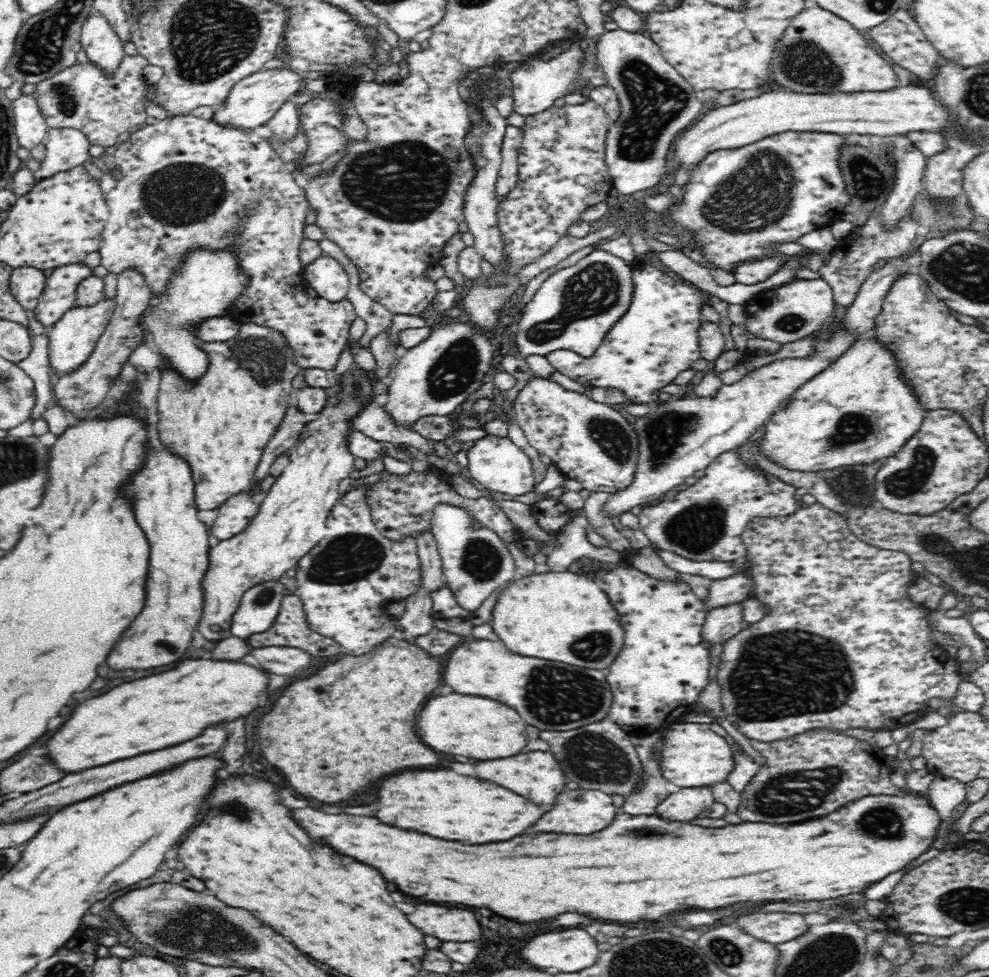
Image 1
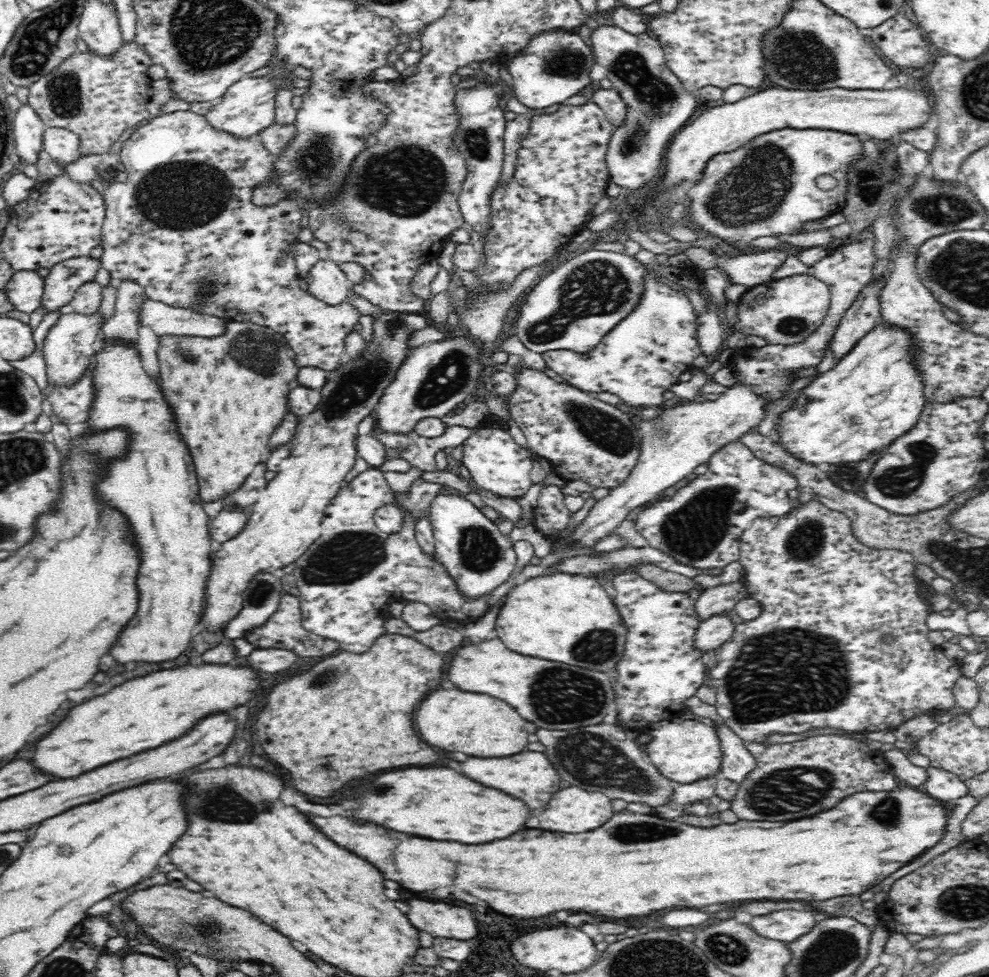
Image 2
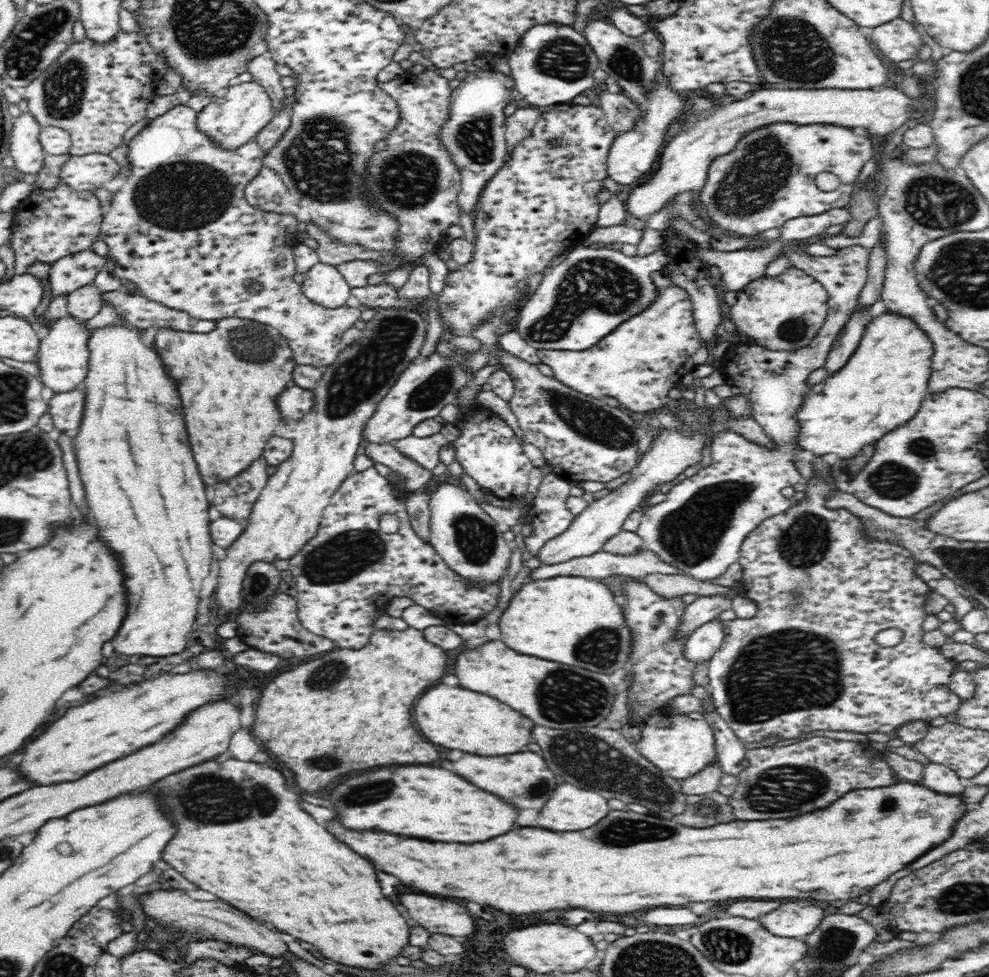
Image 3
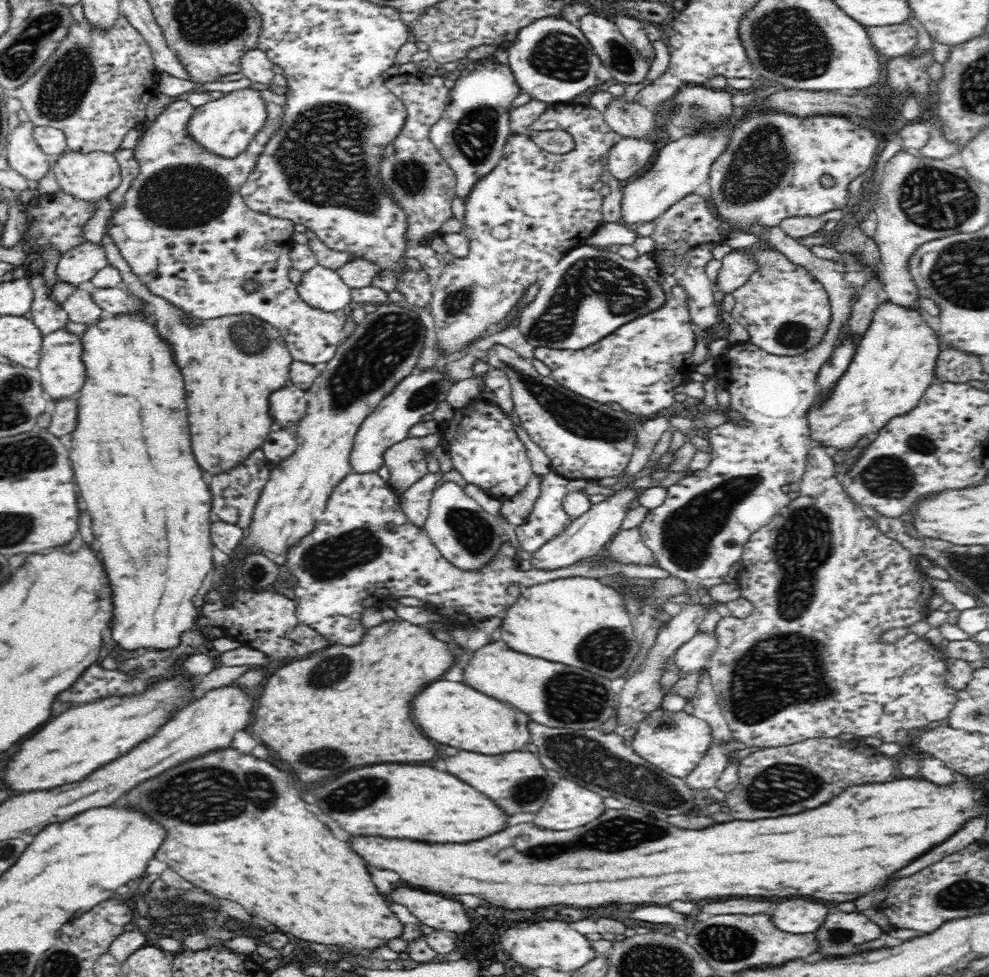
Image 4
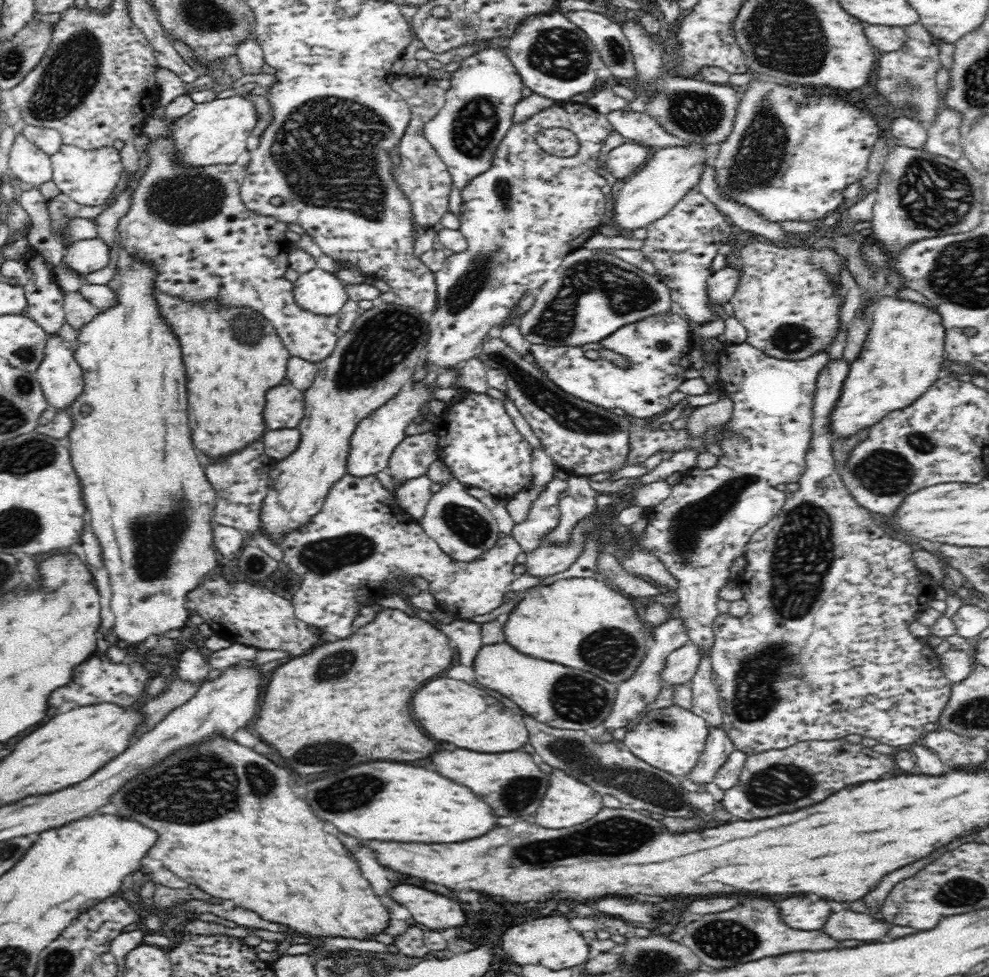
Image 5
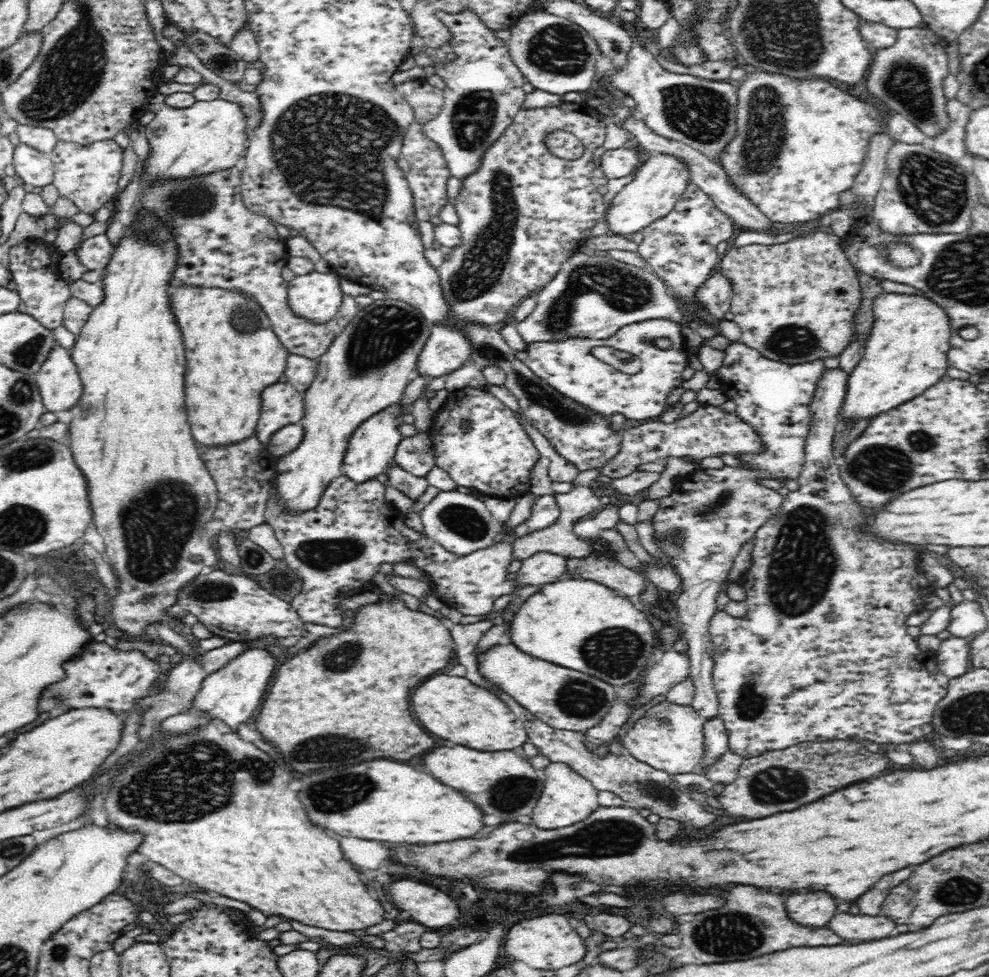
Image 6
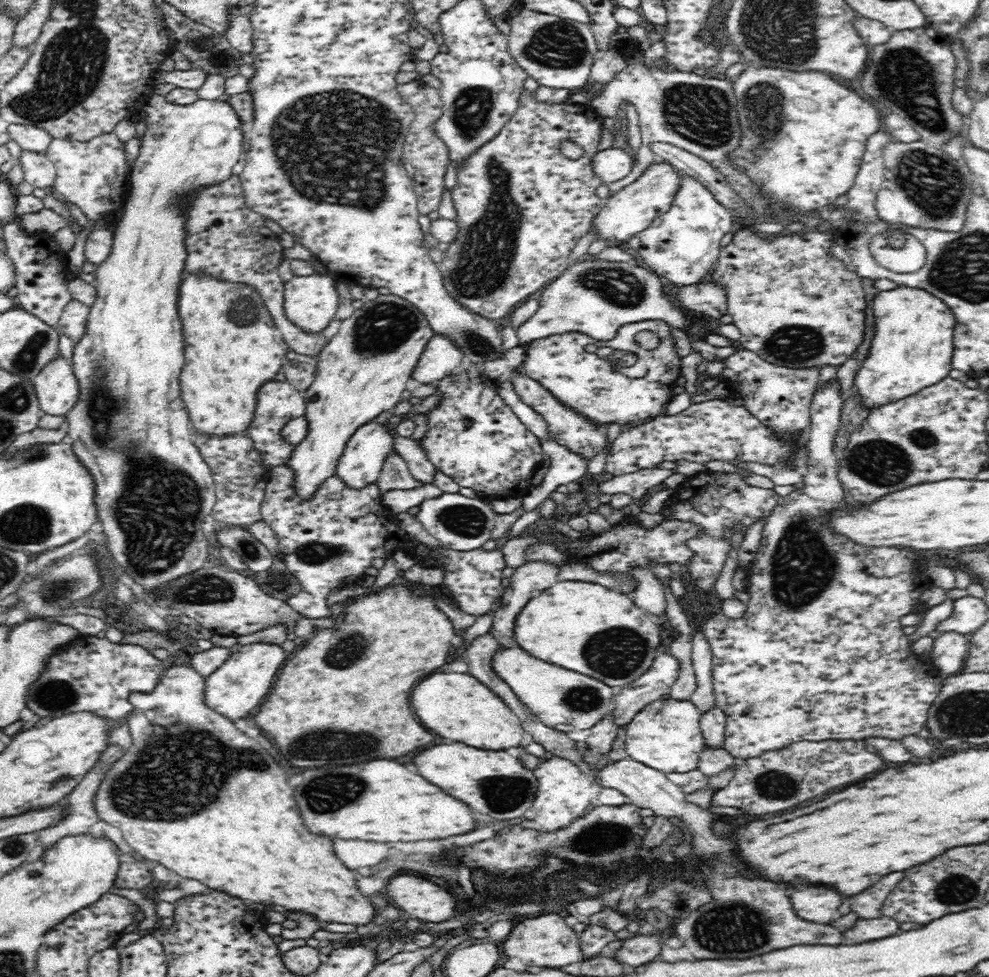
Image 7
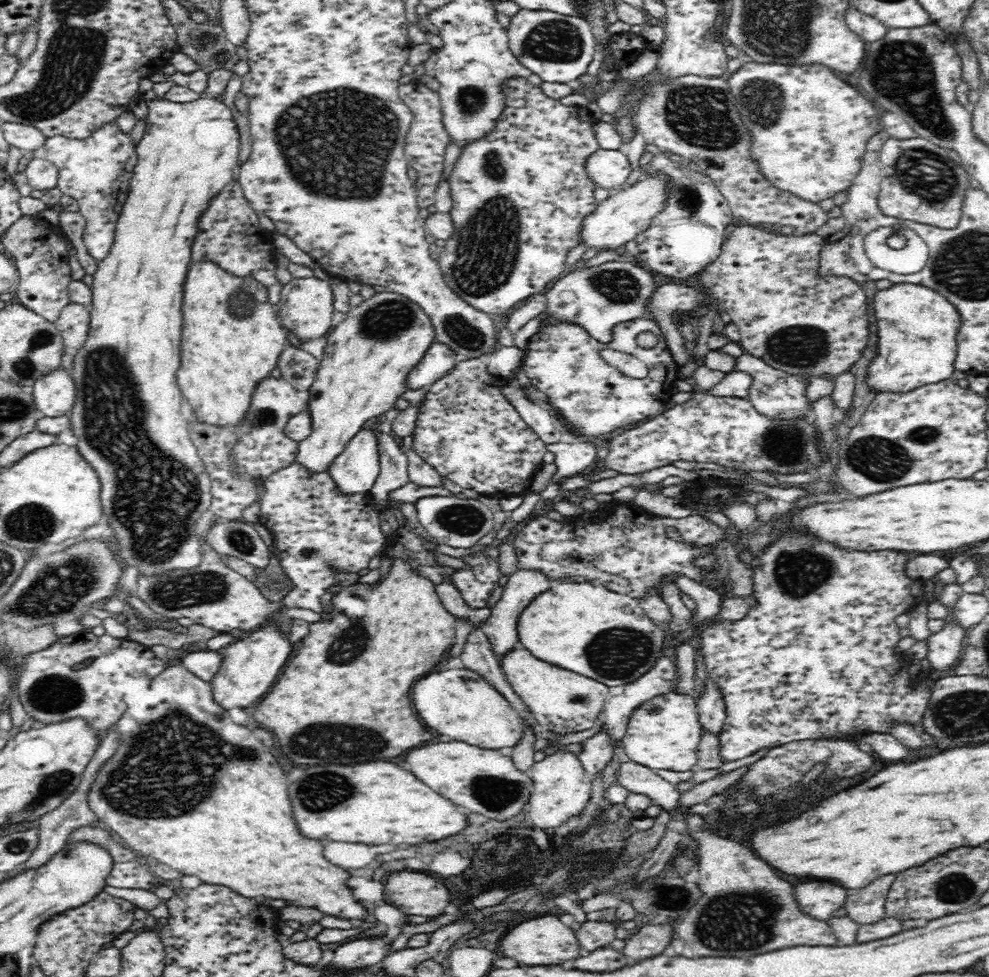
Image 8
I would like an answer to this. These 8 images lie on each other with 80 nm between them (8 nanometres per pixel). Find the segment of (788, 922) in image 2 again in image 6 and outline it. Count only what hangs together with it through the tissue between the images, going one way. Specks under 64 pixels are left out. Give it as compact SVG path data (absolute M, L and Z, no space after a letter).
M826 892L792 894L786 898L788 914L804 926L826 926L836 914L836 900Z

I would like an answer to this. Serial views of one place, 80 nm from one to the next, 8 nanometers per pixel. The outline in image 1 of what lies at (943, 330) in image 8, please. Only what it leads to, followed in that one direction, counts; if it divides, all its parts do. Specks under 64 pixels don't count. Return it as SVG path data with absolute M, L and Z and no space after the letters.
M869 333L858 337L828 368L798 388L785 407L772 414L771 420L764 424L765 434L759 446L765 456L792 470L820 473L838 466L870 464L896 454L920 430L924 416L924 407L914 387L904 379L893 350Z

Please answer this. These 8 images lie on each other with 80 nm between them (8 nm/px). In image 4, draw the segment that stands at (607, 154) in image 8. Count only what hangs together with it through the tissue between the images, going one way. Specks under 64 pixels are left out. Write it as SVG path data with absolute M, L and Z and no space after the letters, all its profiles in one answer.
M619 138L609 149L606 168L614 178L628 182L650 164L654 158L654 141L648 139Z

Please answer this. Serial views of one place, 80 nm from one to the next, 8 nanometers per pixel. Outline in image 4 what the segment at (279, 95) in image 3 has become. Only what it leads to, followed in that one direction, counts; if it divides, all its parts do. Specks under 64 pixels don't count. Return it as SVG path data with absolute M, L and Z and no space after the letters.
M258 48L249 49L240 56L241 72L251 80L257 87L266 87L273 91L277 90L272 84L272 62L262 50Z

